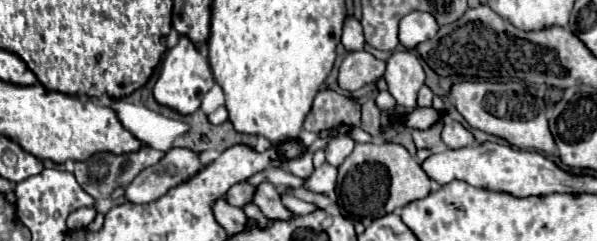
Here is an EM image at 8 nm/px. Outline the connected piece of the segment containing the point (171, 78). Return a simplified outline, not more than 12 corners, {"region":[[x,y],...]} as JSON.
{"region":[[181,36],[153,96],[189,116],[215,84],[207,58]]}

